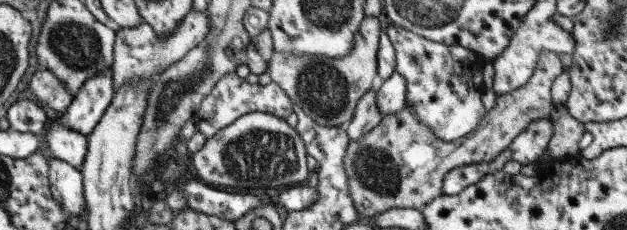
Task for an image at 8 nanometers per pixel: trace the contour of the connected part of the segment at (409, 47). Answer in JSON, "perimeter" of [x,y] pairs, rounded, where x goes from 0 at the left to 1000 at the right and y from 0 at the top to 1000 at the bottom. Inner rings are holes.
{"perimeter":[[[622,100],[614,126],[614,152],[628,217],[628,309],[641,326],[648,352],[646,448],[657,496],[663,500],[660,513],[681,543],[700,604],[711,617],[730,609],[754,570],[775,487],[766,435],[767,409],[774,391],[767,348],[767,309],[774,261],[743,209],[676,170],[673,157],[648,135],[627,100]]]}

